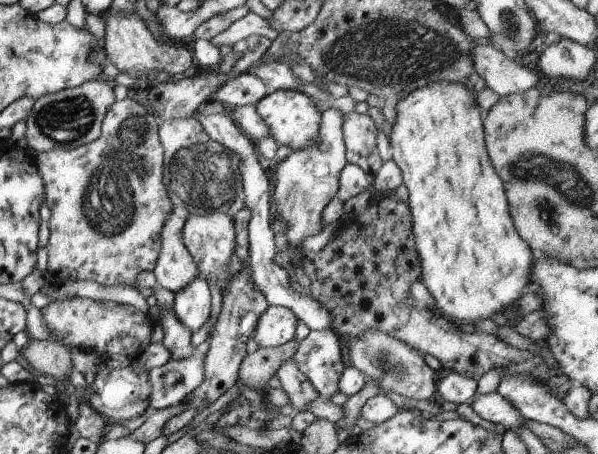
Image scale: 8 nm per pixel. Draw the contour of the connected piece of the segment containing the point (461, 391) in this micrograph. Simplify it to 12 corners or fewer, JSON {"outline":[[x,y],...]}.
{"outline":[[455,373],[439,375],[436,392],[459,405],[476,392],[476,379]]}

